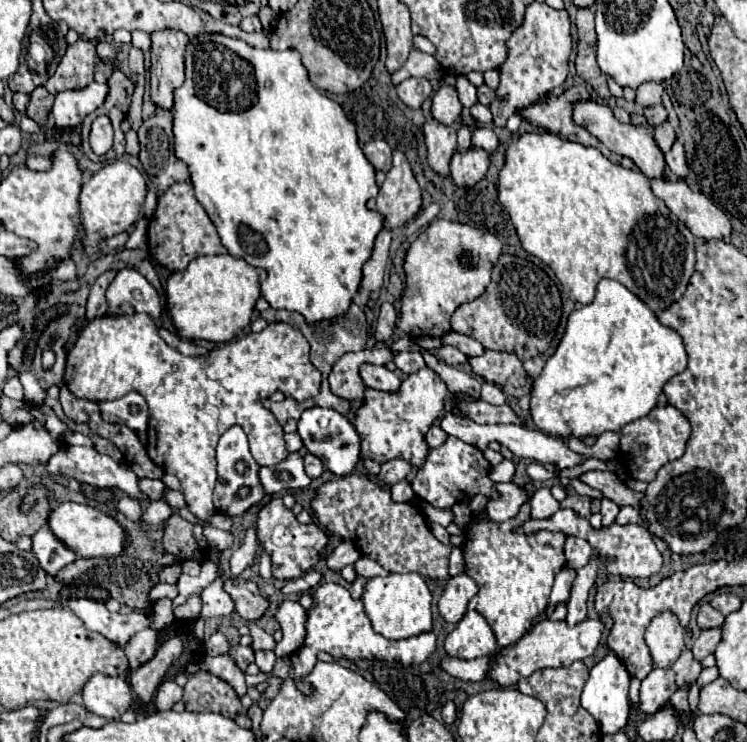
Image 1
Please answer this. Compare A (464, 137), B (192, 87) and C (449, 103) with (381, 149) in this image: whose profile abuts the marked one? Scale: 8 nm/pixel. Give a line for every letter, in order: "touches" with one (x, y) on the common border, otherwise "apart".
A: apart
B: touches (367, 158)
C: apart

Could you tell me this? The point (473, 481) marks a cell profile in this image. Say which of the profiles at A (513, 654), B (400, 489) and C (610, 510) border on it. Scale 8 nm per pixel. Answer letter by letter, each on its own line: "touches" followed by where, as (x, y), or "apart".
A: apart
B: touches (412, 489)
C: apart

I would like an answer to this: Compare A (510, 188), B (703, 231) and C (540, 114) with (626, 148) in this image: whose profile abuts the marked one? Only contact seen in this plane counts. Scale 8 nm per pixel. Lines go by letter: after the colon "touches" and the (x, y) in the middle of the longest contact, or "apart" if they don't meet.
A: touches (643, 174)
B: touches (659, 179)
C: touches (589, 131)

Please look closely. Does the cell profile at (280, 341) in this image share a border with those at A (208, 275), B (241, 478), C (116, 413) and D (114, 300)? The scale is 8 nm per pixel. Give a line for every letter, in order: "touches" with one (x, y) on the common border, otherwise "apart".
A: touches (233, 338)
B: touches (216, 459)
C: touches (141, 395)
D: touches (134, 313)

